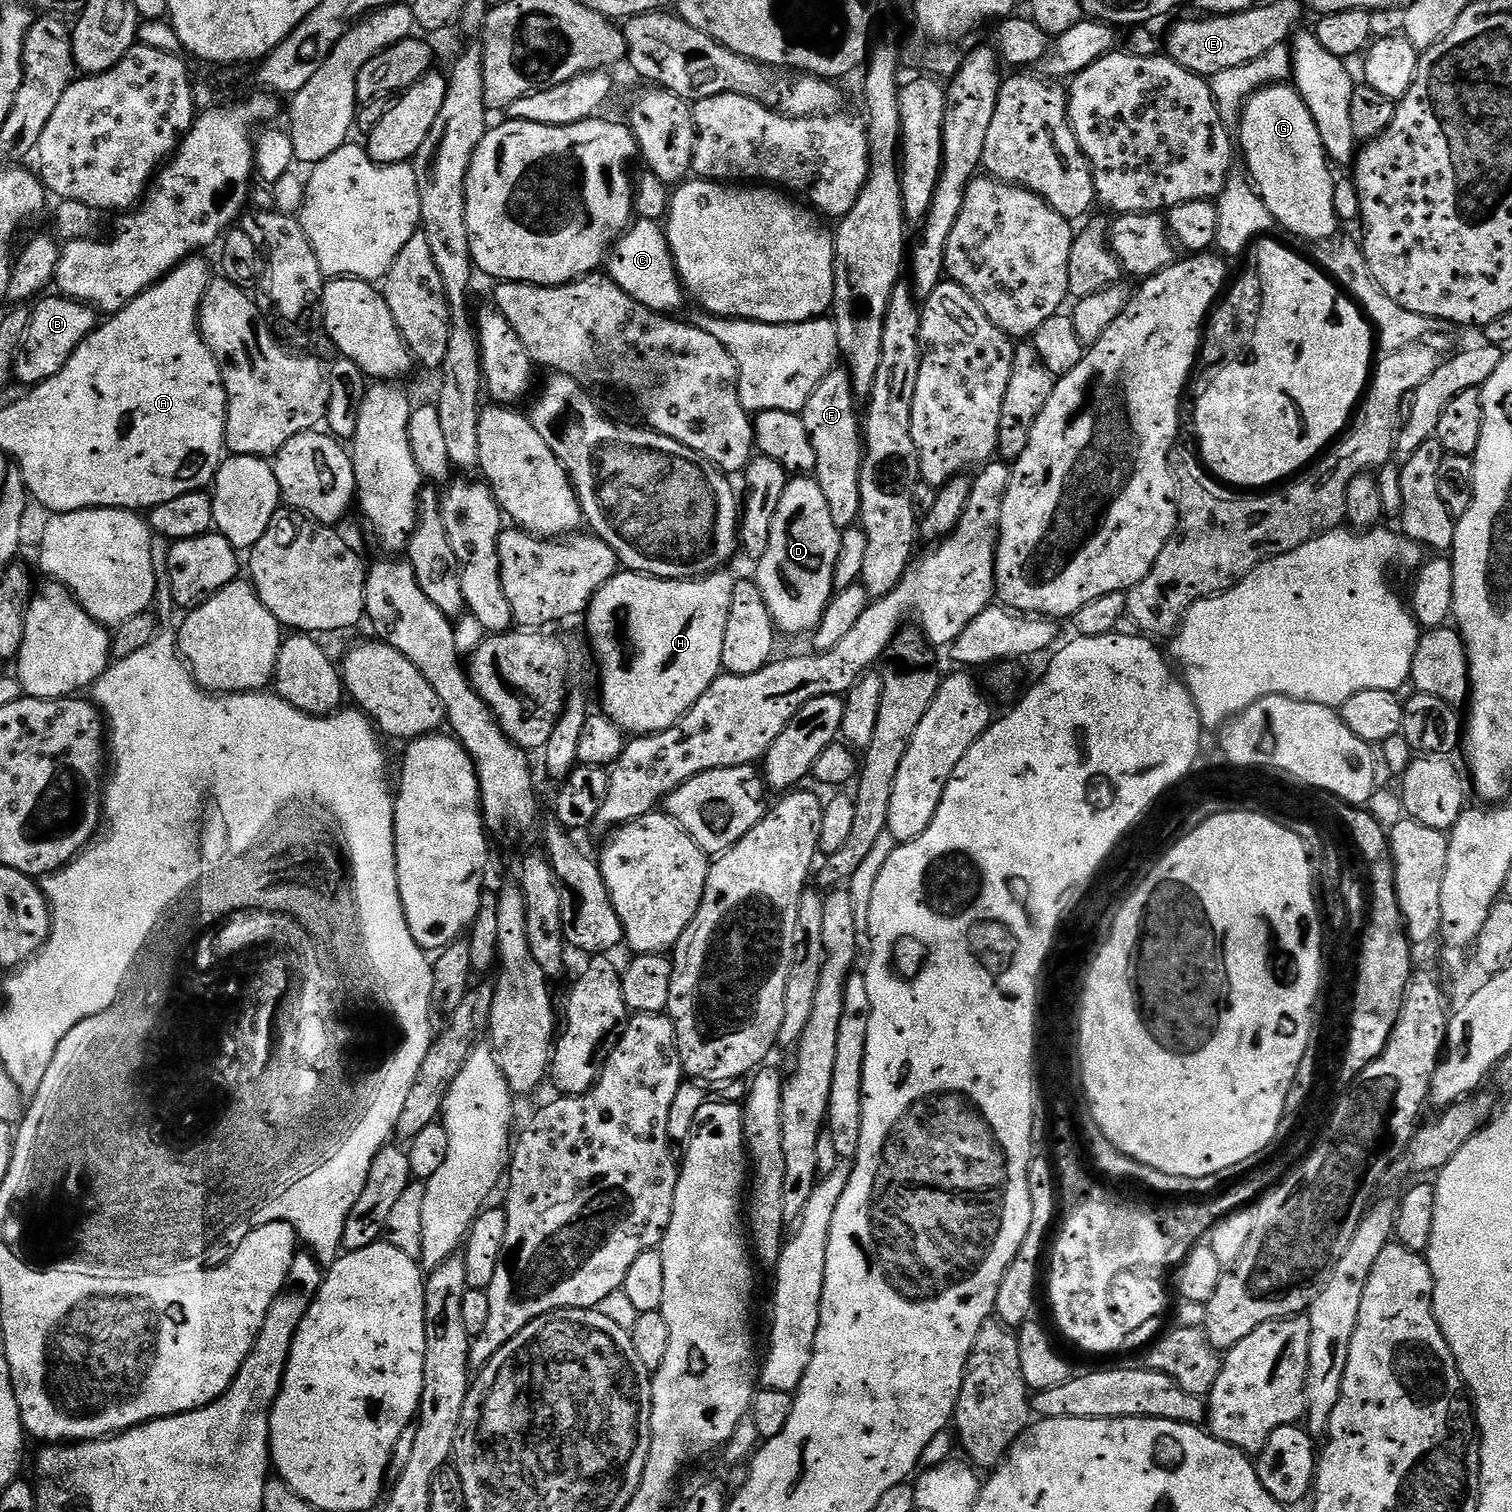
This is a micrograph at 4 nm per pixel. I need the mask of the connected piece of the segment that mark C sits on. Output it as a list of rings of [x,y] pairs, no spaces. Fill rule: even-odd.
[[[637,219],[612,245],[606,261],[606,275],[630,298],[661,314],[676,314],[686,301],[684,285],[676,272],[676,259],[668,249],[668,233],[659,220]]]

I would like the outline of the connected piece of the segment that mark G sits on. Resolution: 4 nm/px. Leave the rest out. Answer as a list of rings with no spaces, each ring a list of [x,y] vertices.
[[[1273,84],[1249,96],[1240,113],[1239,128],[1238,148],[1244,151],[1247,175],[1275,223],[1311,242],[1335,237],[1336,180],[1322,138],[1318,138],[1318,126],[1314,126],[1314,118],[1295,87]]]

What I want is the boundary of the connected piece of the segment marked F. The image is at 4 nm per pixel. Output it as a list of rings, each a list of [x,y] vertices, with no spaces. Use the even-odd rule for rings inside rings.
[[[844,366],[830,369],[806,402],[802,415],[810,442],[814,442],[816,471],[814,479],[826,494],[830,518],[838,529],[853,527],[860,518],[860,465],[862,463],[862,420],[856,417],[858,399],[852,389],[851,374]]]

